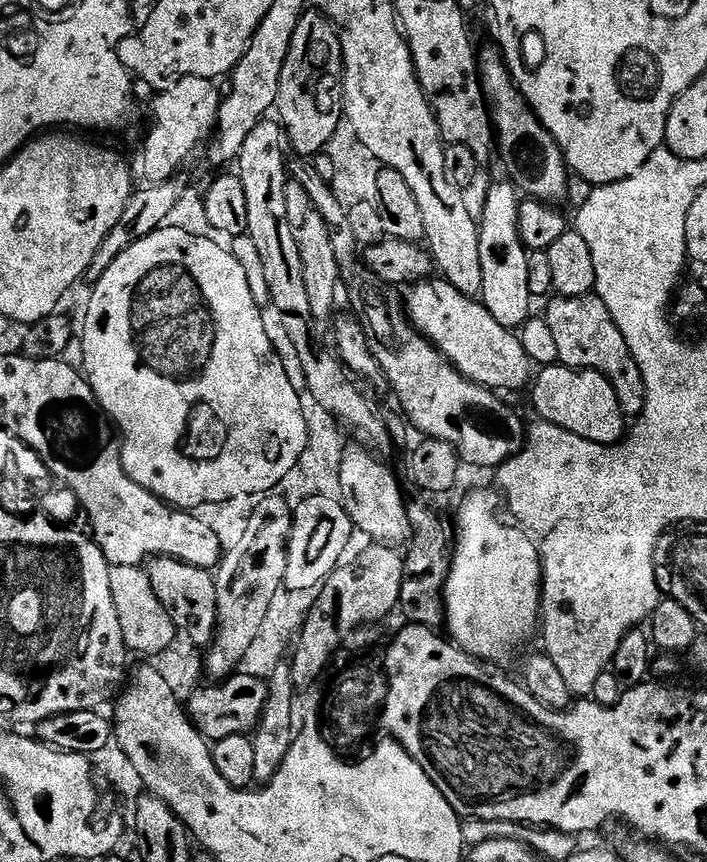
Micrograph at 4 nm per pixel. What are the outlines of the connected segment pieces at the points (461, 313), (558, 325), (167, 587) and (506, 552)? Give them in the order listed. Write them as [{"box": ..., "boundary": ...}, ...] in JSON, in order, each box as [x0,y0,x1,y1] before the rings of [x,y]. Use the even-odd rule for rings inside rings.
[{"box":[406,278,534,390],"boundary":[[[443,278],[419,281],[406,296],[406,312],[416,331],[422,333],[473,385],[489,390],[529,387],[534,363],[523,349],[521,337],[490,314],[479,300],[462,294]]]},{"box":[546,294,646,417],"boundary":[[[595,294],[556,298],[546,312],[546,319],[550,333],[554,336],[555,345],[558,346],[559,363],[566,368],[589,368],[600,372],[614,386],[625,417],[640,416],[646,406],[646,382],[642,378],[642,370],[638,370],[638,362],[634,362],[634,354],[630,354],[630,346],[626,346],[626,338],[622,338],[622,330],[618,330],[614,318],[610,318],[606,302],[602,302]]]},{"box":[146,556,216,645],"boundary":[[[169,556],[151,557],[146,571],[154,594],[169,612],[173,625],[194,645],[211,645],[216,635],[216,582],[213,573]]]},{"box":[444,488,544,662],"boundary":[[[480,488],[461,502],[460,513],[456,516],[451,568],[444,588],[447,635],[468,655],[484,662],[506,659],[519,644],[524,644],[531,638],[535,628],[537,631],[541,623],[540,594],[544,579],[537,541],[523,527],[515,523],[507,524],[496,517],[496,511],[502,508],[502,500],[493,492],[488,488]]]}]

